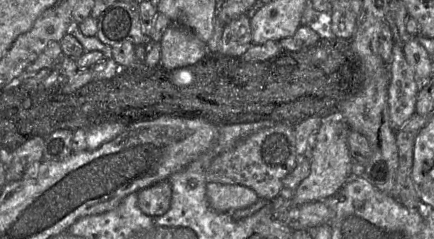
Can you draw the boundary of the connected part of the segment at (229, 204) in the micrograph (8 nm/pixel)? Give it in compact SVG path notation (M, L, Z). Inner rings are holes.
M207 183L206 196L213 210L227 213L249 207L259 199L249 188L220 183Z

